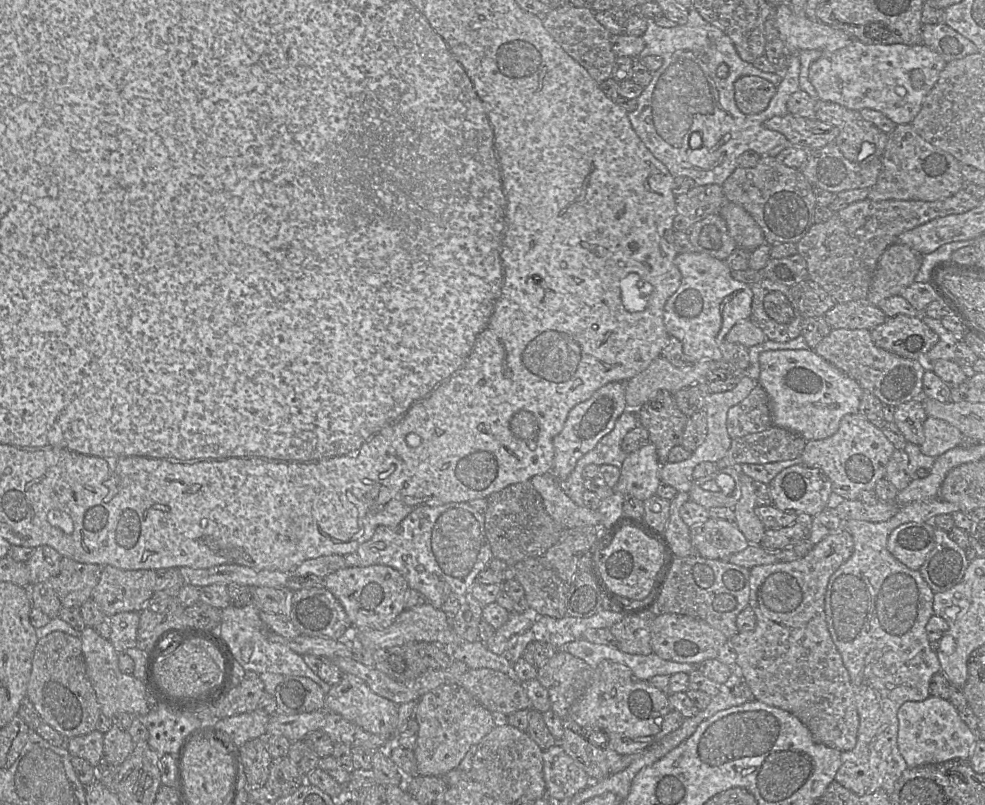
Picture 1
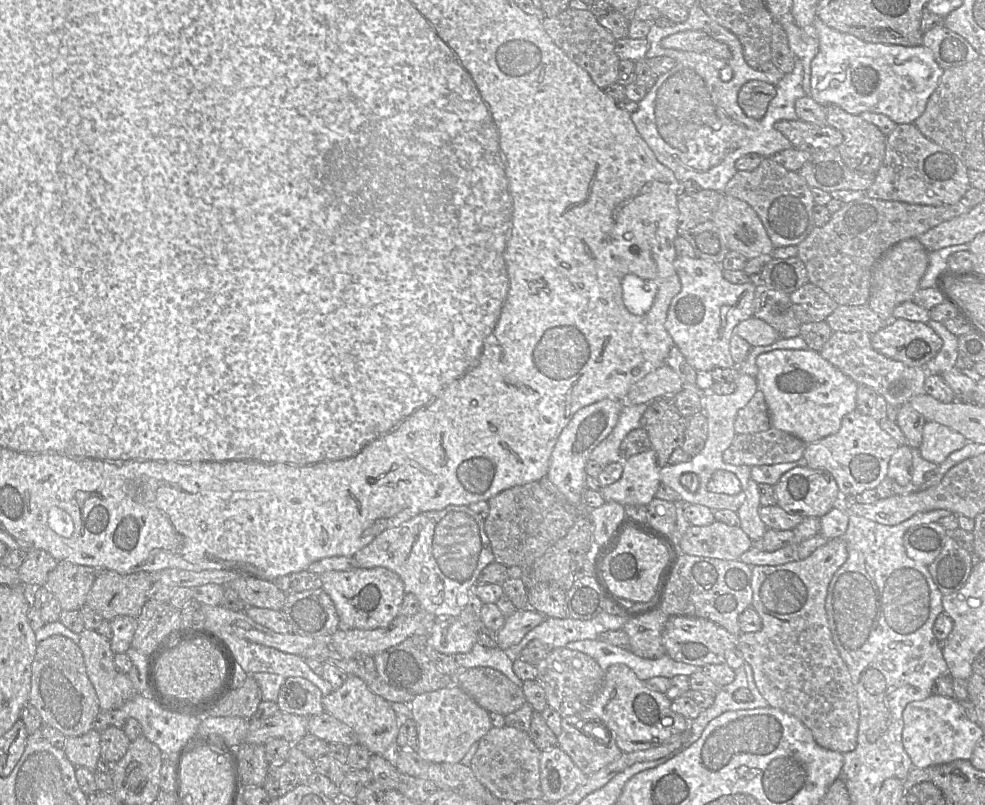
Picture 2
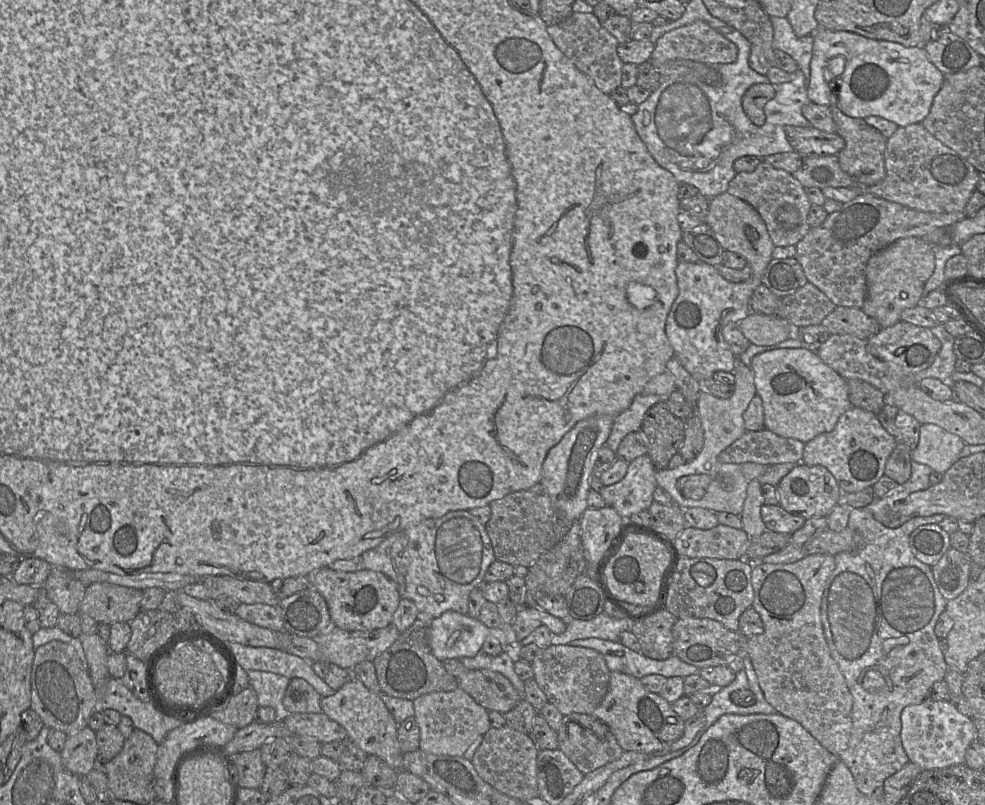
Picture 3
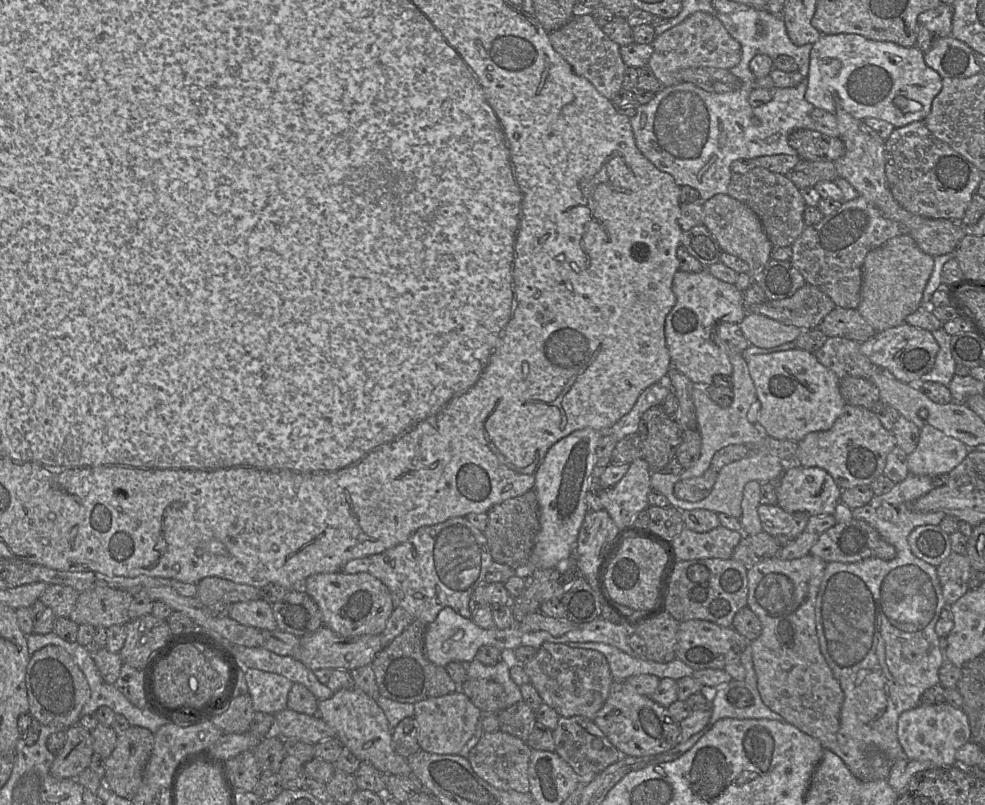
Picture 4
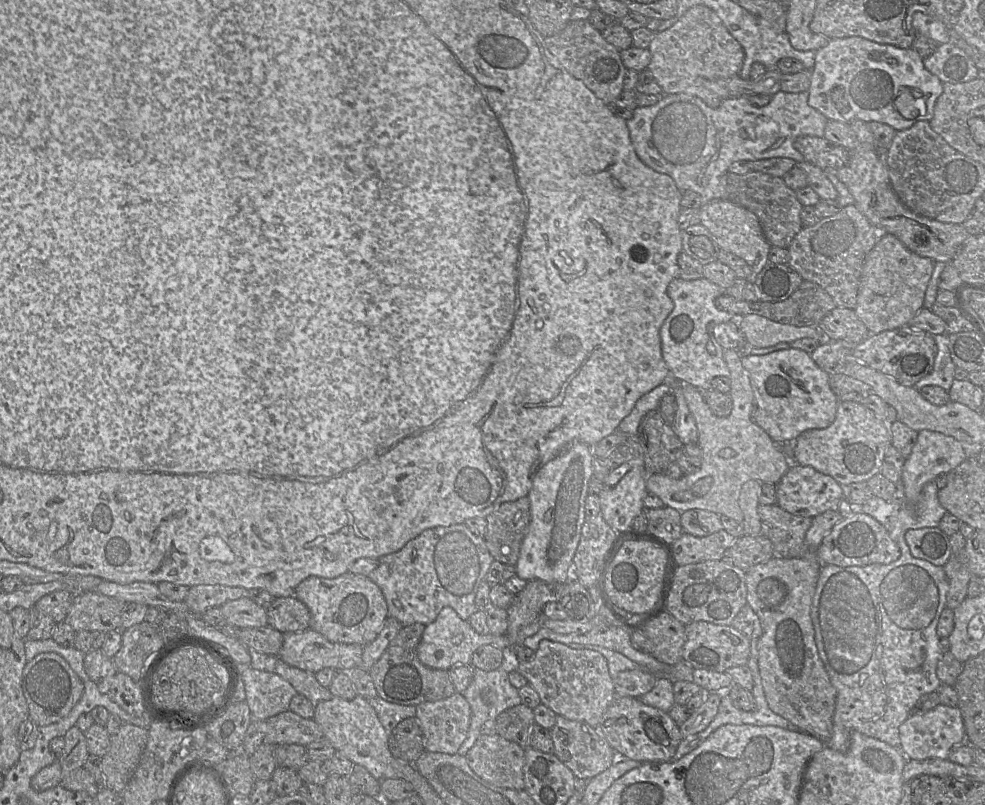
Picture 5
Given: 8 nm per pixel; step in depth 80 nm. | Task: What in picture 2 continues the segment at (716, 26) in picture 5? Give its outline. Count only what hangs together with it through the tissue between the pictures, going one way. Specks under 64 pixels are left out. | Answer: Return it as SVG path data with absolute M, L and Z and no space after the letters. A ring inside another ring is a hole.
M686 30L669 35L661 40L661 45L668 49L705 53L723 60L729 60L732 56L725 43L700 30Z

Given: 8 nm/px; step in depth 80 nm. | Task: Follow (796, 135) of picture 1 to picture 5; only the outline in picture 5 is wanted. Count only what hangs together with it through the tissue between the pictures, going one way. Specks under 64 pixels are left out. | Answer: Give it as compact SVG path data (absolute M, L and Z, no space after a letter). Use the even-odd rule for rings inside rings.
M799 136L793 146L809 162L826 172L834 172L848 163L849 151L825 137Z

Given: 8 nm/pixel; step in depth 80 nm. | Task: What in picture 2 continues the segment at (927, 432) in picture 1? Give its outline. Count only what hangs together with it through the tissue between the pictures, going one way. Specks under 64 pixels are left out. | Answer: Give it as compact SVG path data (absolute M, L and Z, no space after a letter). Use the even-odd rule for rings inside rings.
M926 421L918 450L923 459L939 465L966 443L967 440L962 434L937 422Z

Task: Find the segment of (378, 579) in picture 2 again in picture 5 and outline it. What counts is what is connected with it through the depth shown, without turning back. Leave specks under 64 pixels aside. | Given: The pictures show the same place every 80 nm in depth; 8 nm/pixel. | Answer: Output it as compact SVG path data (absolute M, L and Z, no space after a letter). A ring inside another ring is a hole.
M350 572L332 579L310 576L296 587L293 596L309 609L309 629L334 643L366 646L377 638L388 617L381 589L369 577Z

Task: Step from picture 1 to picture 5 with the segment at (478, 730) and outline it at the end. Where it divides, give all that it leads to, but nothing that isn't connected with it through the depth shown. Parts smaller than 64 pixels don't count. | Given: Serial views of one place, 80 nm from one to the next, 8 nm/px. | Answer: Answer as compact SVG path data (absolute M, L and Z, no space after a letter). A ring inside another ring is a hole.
M462 693L434 701L423 702L416 707L416 719L423 733L424 749L427 752L456 754L465 741L471 720L471 708Z

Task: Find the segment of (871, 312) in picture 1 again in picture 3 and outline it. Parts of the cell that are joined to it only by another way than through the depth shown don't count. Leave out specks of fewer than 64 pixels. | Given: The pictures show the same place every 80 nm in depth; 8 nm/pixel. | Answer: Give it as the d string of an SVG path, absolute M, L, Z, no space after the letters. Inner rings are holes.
M836 307L821 324L831 334L849 334L863 340L868 340L882 329L875 319L856 307Z

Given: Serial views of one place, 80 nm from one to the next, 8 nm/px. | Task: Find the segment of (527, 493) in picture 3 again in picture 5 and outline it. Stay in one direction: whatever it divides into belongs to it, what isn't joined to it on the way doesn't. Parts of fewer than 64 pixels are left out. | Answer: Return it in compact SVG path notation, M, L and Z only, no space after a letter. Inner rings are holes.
M529 497L504 502L485 518L484 540L489 553L494 560L515 566L531 520Z

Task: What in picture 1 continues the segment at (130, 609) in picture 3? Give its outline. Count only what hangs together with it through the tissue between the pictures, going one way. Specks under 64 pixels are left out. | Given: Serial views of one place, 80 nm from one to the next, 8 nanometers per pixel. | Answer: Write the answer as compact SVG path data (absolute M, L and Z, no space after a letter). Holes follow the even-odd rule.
M111 565L101 567L101 576L91 599L106 617L120 612L140 612L154 596L159 572L122 570Z

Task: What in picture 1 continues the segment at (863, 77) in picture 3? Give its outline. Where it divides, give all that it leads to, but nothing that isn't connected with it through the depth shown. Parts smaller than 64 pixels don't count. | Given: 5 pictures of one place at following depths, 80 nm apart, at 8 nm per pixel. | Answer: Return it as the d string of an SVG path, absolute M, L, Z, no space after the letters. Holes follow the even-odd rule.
M851 39L845 47L835 51L822 51L821 57L809 68L809 80L817 91L818 99L832 101L848 109L860 111L868 108L881 112L896 125L911 124L922 108L924 98L932 90L947 62L924 44L905 45L866 45ZM913 70L921 70L924 84L920 89L913 88L910 75Z

